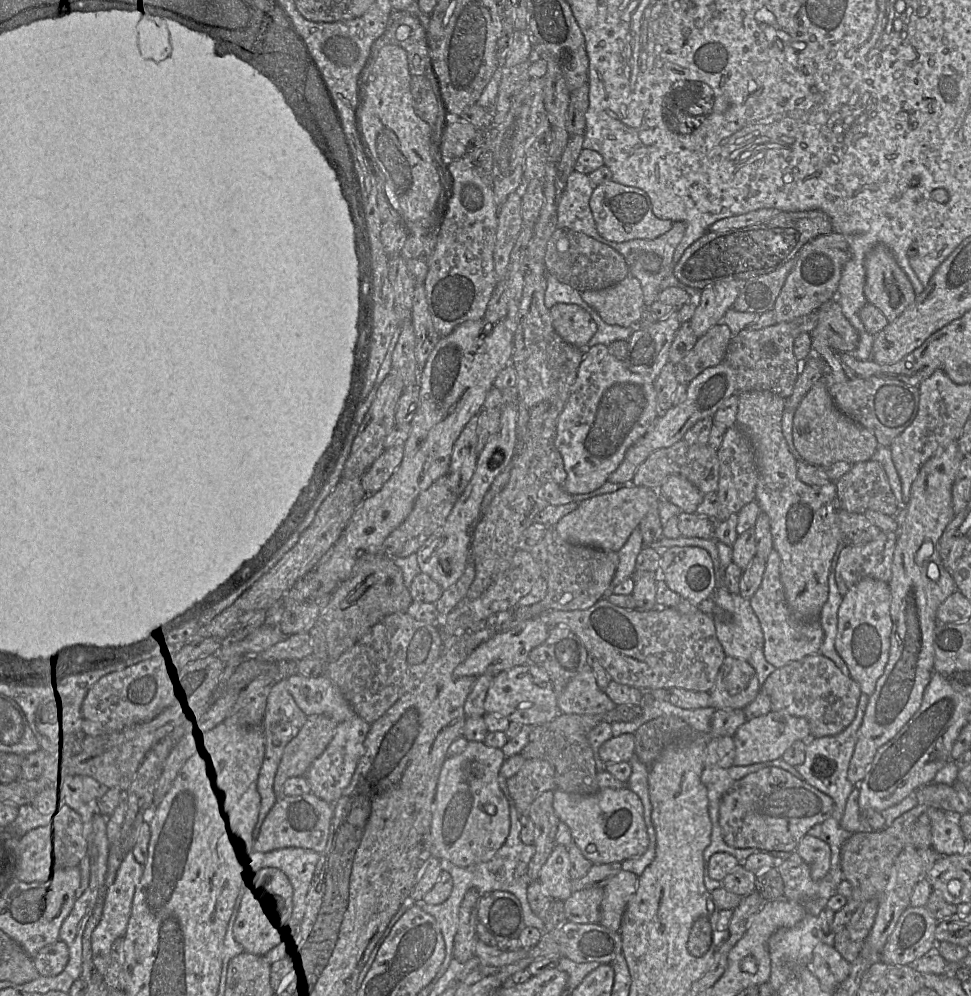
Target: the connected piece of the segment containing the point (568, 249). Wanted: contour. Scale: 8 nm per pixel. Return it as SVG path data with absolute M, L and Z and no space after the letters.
M557 228L554 231L547 243L544 262L547 272L579 292L602 290L629 276L625 258L614 248L567 228Z

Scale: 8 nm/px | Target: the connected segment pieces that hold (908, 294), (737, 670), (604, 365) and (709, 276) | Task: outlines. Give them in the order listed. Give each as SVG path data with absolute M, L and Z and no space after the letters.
M876 245L866 256L865 260L866 282L864 295L869 304L878 308L888 322L895 321L910 305L913 304L917 295L913 286L896 262L891 250L885 245Z
M726 656L709 692L710 707L717 710L744 709L759 691L755 669L742 659Z
M596 344L586 347L568 401L557 420L554 447L562 455L567 472L562 487L573 496L600 488L621 464L627 450L646 434L658 416L654 382L630 371L624 360L610 353L608 346Z
M821 210L780 212L761 224L707 231L685 250L675 264L673 274L682 284L698 290L716 282L748 280L778 270L796 259L806 243L832 232L830 218Z

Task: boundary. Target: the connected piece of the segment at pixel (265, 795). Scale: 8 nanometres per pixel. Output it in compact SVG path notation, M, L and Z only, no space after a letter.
M287 679L277 682L271 688L268 695L262 723L266 748L264 759L258 774L258 791L261 797L260 812L256 824L258 834L264 819L280 795L280 792L276 792L274 789L274 779L282 758L283 750L285 749L283 746L286 746L299 733L306 720L307 716L302 709L298 707L288 689Z

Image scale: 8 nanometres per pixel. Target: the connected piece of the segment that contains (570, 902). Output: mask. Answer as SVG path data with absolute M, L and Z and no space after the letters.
M595 887L573 892L564 901L566 921L576 924L599 924L603 887Z

